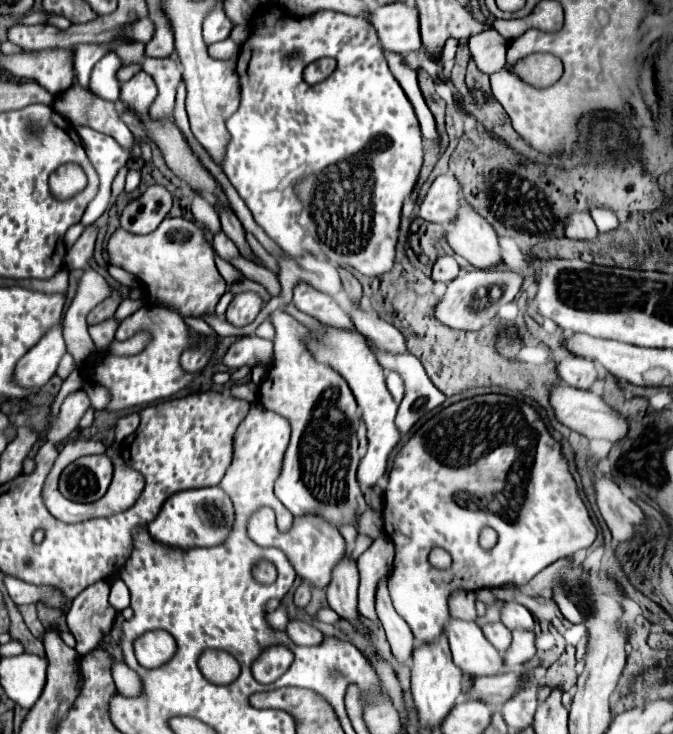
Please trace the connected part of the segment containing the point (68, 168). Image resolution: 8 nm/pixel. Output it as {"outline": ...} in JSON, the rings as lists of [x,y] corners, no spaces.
{"outline":[[[64,164],[60,170],[56,170],[50,176],[52,194],[62,200],[80,192],[84,188],[84,184],[86,184],[84,170],[80,166],[72,166],[72,164]]]}

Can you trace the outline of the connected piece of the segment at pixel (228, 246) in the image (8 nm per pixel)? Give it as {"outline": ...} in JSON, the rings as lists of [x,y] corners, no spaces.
{"outline":[[[220,230],[214,234],[214,250],[224,258],[224,260],[230,260],[232,256],[238,256],[238,248],[232,240],[228,240],[228,236]]]}

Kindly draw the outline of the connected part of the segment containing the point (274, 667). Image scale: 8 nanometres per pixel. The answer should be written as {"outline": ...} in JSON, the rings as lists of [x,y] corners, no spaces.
{"outline":[[[286,646],[264,648],[262,654],[254,660],[254,678],[262,684],[272,684],[278,676],[286,672],[292,660],[294,660],[294,654]]]}

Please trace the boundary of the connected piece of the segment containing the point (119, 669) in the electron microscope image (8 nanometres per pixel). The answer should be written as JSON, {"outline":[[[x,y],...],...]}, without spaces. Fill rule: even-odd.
{"outline":[[[116,662],[112,666],[112,676],[116,688],[124,692],[124,696],[136,696],[140,692],[140,680],[136,678],[136,672],[132,672],[124,662]]]}

